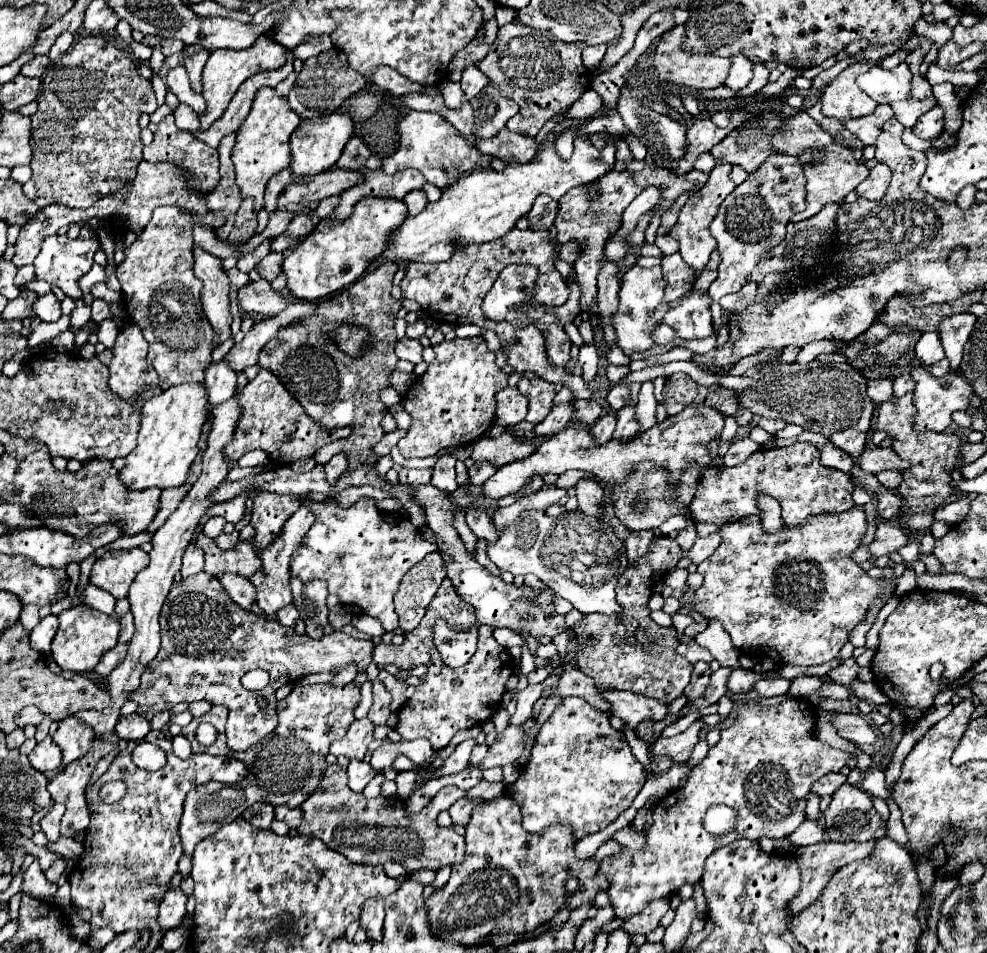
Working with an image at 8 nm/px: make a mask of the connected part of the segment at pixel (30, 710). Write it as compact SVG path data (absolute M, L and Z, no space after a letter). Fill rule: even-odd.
M26 706L26 708L22 708L22 712L18 714L16 724L18 724L20 728L24 728L24 726L28 726L28 724L38 726L44 718L46 718L46 714L44 714L40 708L36 708L36 706Z

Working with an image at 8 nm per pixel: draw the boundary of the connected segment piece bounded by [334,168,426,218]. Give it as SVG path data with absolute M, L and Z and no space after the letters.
M408 168L398 170L396 174L386 174L384 170L366 170L364 182L352 186L342 192L342 200L334 210L336 218L348 218L352 214L352 206L364 196L388 196L402 200L410 190L420 190L426 184L422 172Z

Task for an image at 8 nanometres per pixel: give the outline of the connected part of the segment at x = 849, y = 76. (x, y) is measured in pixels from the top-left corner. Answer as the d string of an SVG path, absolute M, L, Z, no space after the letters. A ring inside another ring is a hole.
M856 62L842 70L822 92L822 114L838 120L872 114L878 104L868 94L864 94L854 82L858 74L864 74L870 68L872 66L868 62Z

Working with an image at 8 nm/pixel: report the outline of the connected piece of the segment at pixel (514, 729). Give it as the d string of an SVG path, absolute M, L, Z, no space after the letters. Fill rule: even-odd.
M508 726L498 738L492 748L486 754L486 760L482 760L480 768L494 768L494 766L506 766L506 764L516 764L520 756L528 750L526 736L530 732L524 726Z

